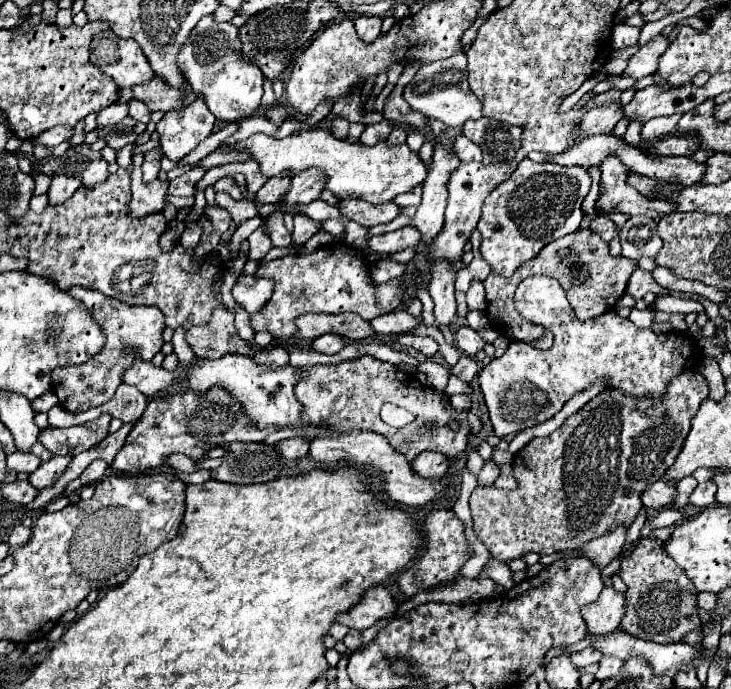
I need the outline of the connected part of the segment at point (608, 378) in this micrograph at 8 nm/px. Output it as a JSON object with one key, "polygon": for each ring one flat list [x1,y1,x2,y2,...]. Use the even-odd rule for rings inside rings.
{"polygon":[[552,277,524,279,516,289,514,305,524,319,552,331,554,345,546,351,538,351,532,345,512,341,502,357,492,359,480,371,478,383,494,433,500,439,552,419,572,395,592,387,598,379,604,379,606,387,618,389,622,395,660,399,676,375,700,365,702,359,690,337,682,333,658,335,652,329,636,329,630,319,620,317,616,311,606,311,590,321,578,321,564,289]]}

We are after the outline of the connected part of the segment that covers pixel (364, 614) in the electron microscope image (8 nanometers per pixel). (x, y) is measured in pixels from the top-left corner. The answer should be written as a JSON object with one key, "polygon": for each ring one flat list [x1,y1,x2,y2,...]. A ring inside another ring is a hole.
{"polygon":[[380,585,380,587,370,587,362,595,360,603,356,603,350,611,340,613,336,621,362,631,362,629,372,627,376,621,384,617,392,617,394,611,396,611,396,603,392,595]]}

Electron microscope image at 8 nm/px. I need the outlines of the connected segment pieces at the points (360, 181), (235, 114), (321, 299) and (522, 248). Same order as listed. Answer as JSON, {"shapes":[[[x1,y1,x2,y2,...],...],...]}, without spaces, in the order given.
{"shapes":[[[304,129,298,135,288,135,284,139,274,139,264,133,254,133,246,141,238,141,234,145,222,143,220,151,250,151,252,161,260,165,262,175,278,177,282,173,298,175,310,167,316,167,324,173,324,189,332,191,338,199,360,197,368,203,384,203,392,201,396,195,410,191,418,183,426,179,426,165,420,161,416,153,408,149,408,145,388,147,386,143,378,143,374,147,362,143,348,143,336,139,328,129]],[[208,15,198,21,198,25,192,29,190,43,178,53,178,65,182,67,192,91,202,93,212,115,224,123,256,115,264,95,266,77,250,59,240,57,238,51,238,27,230,23,216,23,212,15]],[[346,245,320,247,312,255,287,255,282,259,262,263,256,269,256,277,272,279,274,293,256,315,250,315,250,327,254,333,268,331,274,339,290,339,296,333,294,319,304,313,352,311,370,321,376,315,398,309,402,303,400,279,374,283,368,275,364,253]],[[530,159,520,161,516,171,512,173,512,177,508,177,504,183,500,183,500,187,496,187,482,205,482,215,478,221,478,231,482,235,480,255,492,267,492,273,508,277,522,263,534,259,542,251,542,247,576,231,582,221,580,207,582,207,584,197,588,195,590,185,592,185,592,179,590,179,586,167,560,167,558,163,534,163]]]}

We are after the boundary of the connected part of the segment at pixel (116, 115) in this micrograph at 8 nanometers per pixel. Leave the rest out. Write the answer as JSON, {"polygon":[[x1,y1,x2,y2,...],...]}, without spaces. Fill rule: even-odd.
{"polygon":[[112,103,110,107,106,107,98,113,96,123,98,123,98,127,114,125,114,123,120,123,126,115,128,115,128,105,126,103]]}

